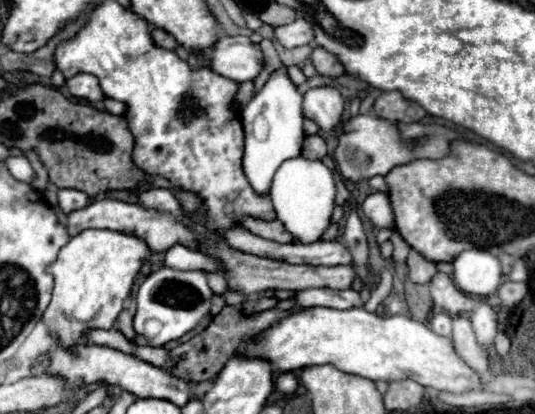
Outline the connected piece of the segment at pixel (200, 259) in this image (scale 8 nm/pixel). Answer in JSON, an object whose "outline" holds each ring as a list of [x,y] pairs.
{"outline":[[[173,245],[167,253],[165,253],[165,265],[173,267],[173,269],[203,269],[203,271],[221,271],[225,269],[225,265],[211,257],[205,255],[203,251],[191,251],[183,245]]]}

